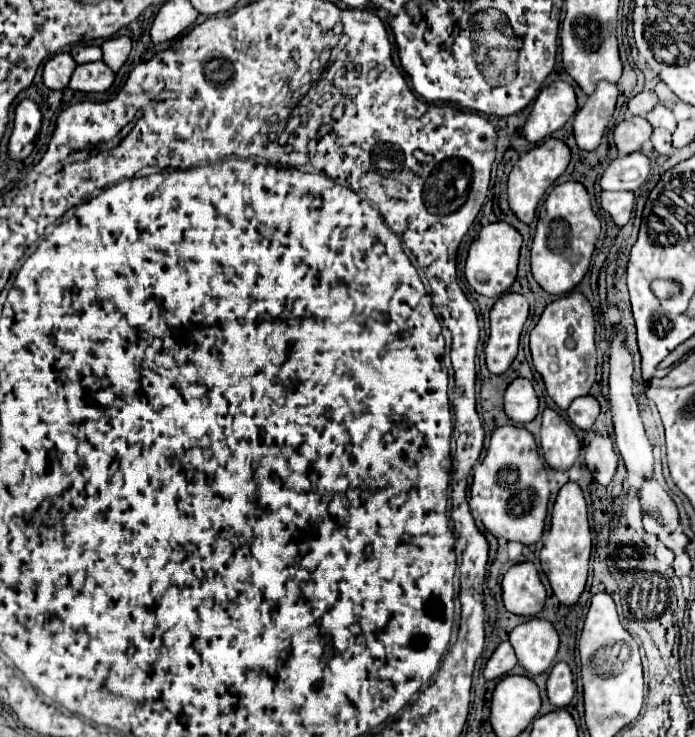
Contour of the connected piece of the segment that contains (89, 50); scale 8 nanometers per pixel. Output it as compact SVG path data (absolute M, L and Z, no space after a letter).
M72 46L70 54L78 64L88 64L88 62L102 60L102 50L98 46Z

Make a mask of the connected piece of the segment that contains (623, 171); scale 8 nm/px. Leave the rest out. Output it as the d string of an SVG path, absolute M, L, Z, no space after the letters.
M640 152L618 156L610 162L600 178L602 190L630 190L636 192L648 178L650 158Z

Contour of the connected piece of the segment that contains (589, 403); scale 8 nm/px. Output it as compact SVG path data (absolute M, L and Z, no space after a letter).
M582 396L578 400L572 402L572 406L568 408L568 418L574 426L582 428L582 430L590 430L594 420L600 414L600 404L596 398L592 396Z

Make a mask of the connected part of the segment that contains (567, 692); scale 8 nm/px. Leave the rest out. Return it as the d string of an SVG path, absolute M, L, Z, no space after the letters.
M558 662L552 668L548 682L546 682L548 700L558 708L566 708L572 702L574 692L576 692L576 688L574 688L574 678L572 678L570 666L566 662Z

